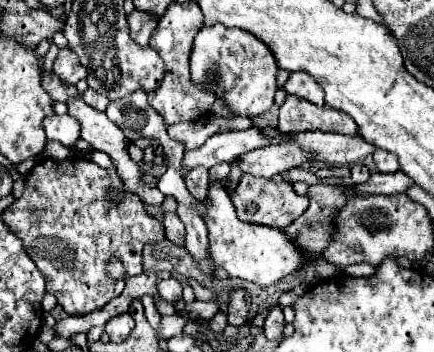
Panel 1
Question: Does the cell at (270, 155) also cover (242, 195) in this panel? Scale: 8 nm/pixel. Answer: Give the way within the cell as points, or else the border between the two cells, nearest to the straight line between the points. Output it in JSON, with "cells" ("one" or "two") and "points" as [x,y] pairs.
{"cells":"two","points":[[242,174],[252,174],[253,176],[263,178],[270,178],[271,176],[276,176],[277,174],[285,176]]}

